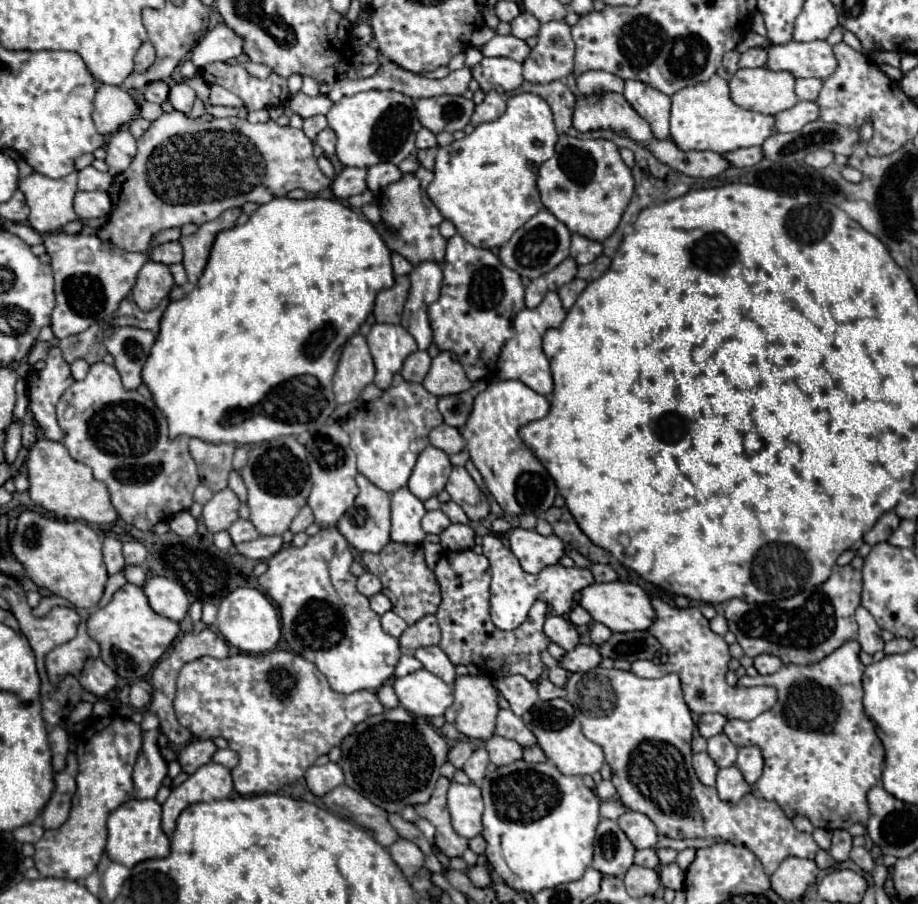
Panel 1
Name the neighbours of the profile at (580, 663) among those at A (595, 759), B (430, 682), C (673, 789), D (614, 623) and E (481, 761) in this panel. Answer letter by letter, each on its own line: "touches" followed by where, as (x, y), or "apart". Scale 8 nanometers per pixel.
A: apart
B: apart
C: touches (582, 671)
D: apart
E: apart

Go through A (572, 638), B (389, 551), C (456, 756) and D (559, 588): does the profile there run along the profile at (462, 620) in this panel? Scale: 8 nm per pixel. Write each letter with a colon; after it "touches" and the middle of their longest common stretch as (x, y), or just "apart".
A: touches (544, 629)
B: touches (439, 589)
C: apart
D: touches (489, 605)

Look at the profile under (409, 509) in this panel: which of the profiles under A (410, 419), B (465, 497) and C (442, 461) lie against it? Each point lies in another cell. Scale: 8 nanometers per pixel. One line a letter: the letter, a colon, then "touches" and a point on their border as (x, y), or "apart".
A: touches (398, 489)
B: apart
C: touches (414, 494)

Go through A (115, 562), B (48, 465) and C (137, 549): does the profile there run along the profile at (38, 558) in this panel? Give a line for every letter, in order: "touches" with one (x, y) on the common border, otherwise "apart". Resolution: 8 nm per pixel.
A: touches (103, 558)
B: touches (71, 519)
C: apart

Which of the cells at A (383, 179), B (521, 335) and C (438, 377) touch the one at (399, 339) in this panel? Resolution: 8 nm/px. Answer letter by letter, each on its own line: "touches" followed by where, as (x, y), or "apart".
A: apart
B: apart
C: apart

